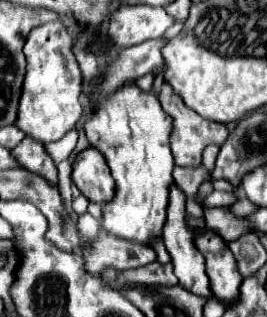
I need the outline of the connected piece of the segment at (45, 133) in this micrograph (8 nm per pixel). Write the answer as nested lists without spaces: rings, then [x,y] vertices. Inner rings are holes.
[[[60,21],[34,27],[24,45],[28,71],[24,79],[16,125],[28,137],[44,145],[64,137],[82,115],[82,103],[80,103],[82,73],[72,53],[72,47],[74,47],[74,39]]]

